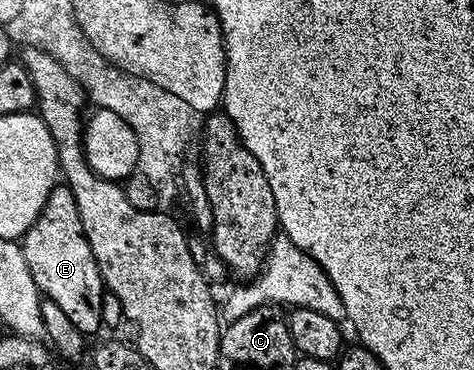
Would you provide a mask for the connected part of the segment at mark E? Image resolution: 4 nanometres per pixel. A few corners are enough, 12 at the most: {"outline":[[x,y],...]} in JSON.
{"outline":[[70,187],[50,190],[20,242],[32,281],[83,335],[104,284]]}

